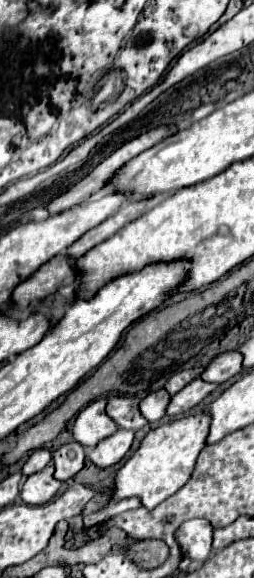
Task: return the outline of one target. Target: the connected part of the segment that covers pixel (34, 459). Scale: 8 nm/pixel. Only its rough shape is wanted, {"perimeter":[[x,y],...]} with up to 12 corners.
{"perimeter":[[36,449],[24,463],[26,477],[42,471],[50,461],[48,449]]}

